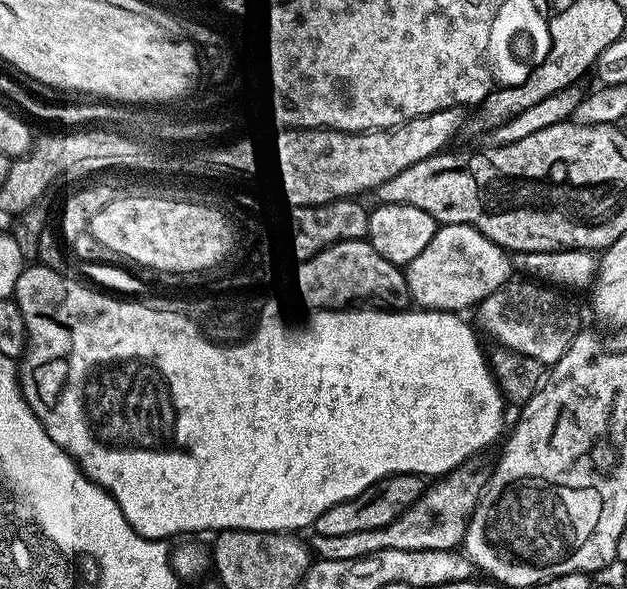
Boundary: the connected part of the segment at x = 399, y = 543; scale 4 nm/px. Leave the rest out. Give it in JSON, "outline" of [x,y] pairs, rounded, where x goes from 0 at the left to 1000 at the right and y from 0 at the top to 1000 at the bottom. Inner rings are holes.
{"outline":[[[756,788],[730,789],[721,803],[683,822],[675,839],[627,888],[595,895],[595,902],[563,902],[563,908],[504,910],[499,932],[514,949],[569,949],[595,942],[595,935],[726,935],[738,924],[738,912],[751,891],[751,876],[774,829],[772,812],[758,810]]]}

